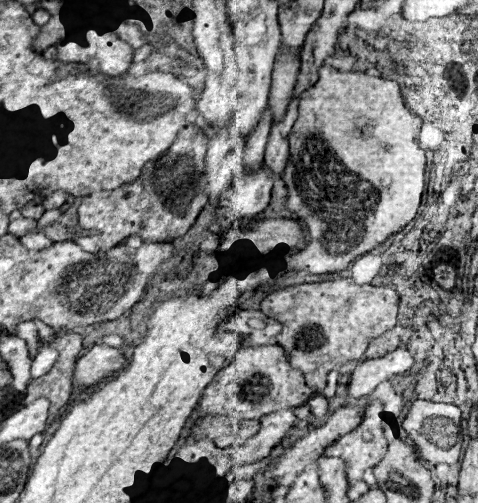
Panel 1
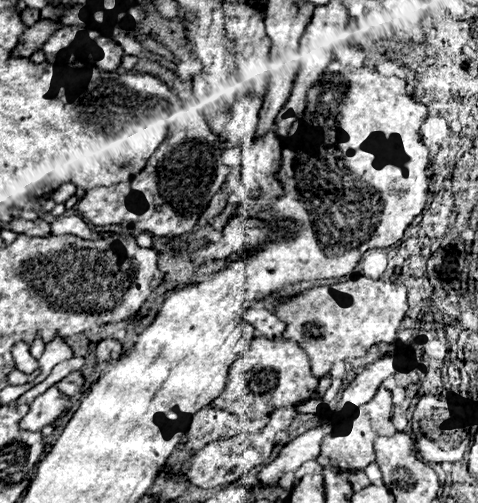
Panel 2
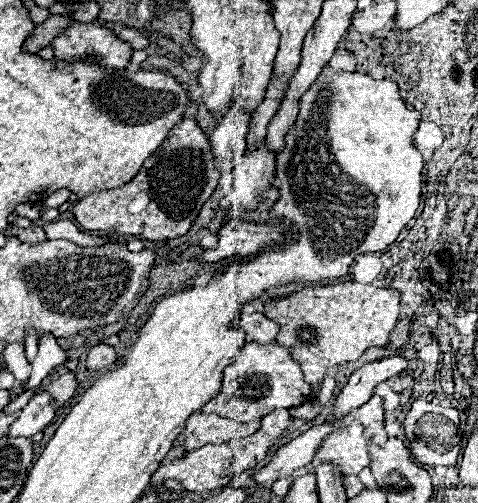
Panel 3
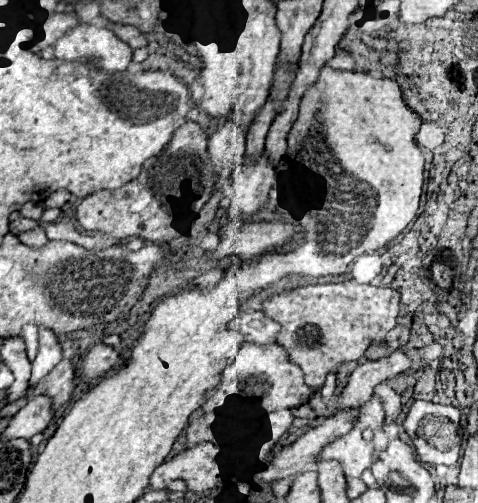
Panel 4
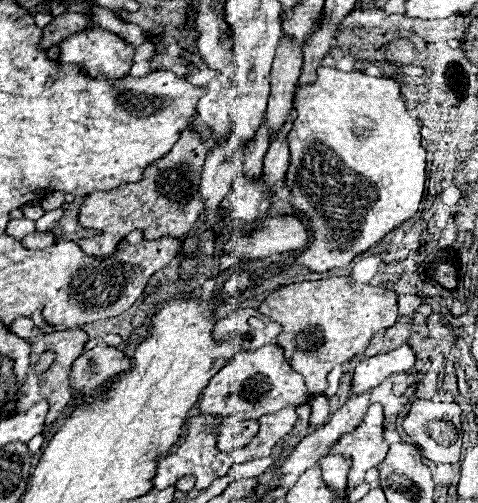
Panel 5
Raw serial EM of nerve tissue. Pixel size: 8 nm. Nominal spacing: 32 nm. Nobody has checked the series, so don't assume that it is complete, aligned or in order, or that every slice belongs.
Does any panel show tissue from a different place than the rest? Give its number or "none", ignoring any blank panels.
none

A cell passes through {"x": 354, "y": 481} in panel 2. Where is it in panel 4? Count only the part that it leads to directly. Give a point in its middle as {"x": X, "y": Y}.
{"x": 356, "y": 487}

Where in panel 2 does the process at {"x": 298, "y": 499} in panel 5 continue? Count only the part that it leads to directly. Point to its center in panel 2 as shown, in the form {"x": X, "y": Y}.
{"x": 309, "y": 498}

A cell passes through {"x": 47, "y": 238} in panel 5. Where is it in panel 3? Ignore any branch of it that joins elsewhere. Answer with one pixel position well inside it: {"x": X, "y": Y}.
{"x": 36, "y": 235}

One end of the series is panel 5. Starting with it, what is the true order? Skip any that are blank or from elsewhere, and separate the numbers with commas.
5, 1, 4, 3, 2

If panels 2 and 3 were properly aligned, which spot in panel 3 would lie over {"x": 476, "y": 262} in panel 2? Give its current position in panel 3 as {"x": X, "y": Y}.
{"x": 468, "y": 266}

